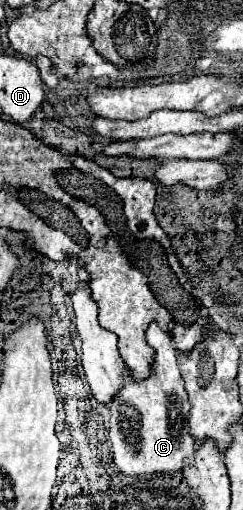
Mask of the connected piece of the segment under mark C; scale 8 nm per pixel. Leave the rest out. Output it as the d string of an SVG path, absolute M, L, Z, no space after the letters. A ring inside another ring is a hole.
M156 323L146 331L148 345L156 349L152 377L136 381L132 371L126 371L128 385L120 389L120 397L110 405L110 441L112 459L116 467L134 479L152 481L156 475L174 475L192 465L196 443L188 433L188 411L190 401L184 391L184 381L178 369L176 349L168 333Z

